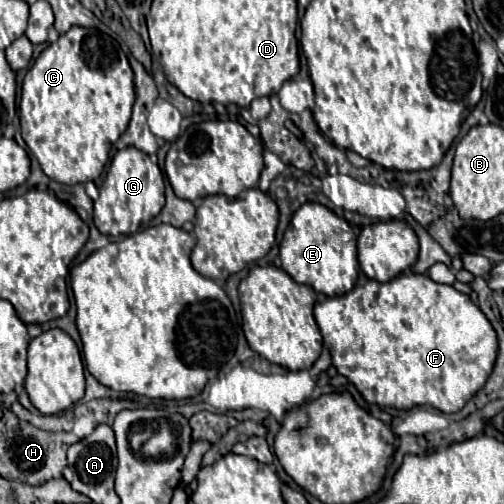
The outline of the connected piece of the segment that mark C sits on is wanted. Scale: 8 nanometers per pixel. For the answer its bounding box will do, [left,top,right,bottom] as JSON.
[19,27,135,185]

